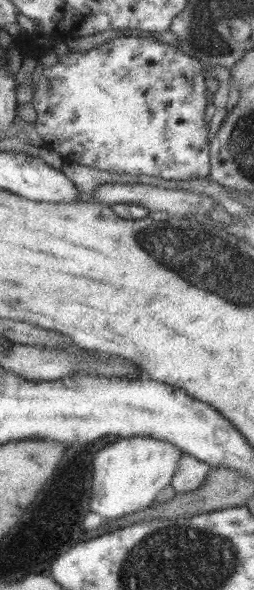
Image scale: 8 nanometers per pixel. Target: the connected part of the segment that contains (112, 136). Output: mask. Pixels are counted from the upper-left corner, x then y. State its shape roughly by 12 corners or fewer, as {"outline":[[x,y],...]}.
{"outline":[[114,37],[42,69],[30,104],[63,163],[209,173],[205,78]]}

